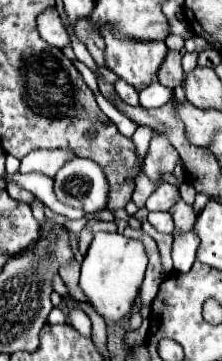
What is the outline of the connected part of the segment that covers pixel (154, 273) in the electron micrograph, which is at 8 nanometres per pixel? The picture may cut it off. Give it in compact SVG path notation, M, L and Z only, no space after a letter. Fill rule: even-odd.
M126 228L124 234L126 234L128 238L142 240L144 246L146 246L146 254L148 254L148 258L150 258L150 264L148 264L148 270L146 270L146 276L144 276L144 282L142 282L142 288L140 288L138 298L140 298L142 306L150 306L150 302L152 302L154 296L158 294L160 282L164 280L164 276L162 276L162 262L160 262L160 254L158 254L156 242L154 242L150 236L144 236L142 230Z

